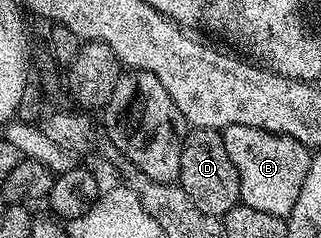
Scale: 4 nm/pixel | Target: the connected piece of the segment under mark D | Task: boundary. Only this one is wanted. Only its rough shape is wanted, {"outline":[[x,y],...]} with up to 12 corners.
{"outline":[[210,127],[189,130],[178,186],[222,217],[238,206],[238,169]]}

